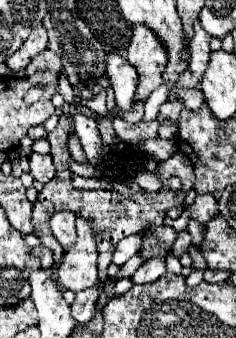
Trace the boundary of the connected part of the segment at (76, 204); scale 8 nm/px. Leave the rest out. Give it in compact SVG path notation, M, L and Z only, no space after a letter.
M62 114L58 126L48 134L48 142L50 142L50 154L54 158L54 166L56 166L56 176L44 184L42 192L38 194L38 200L34 202L34 212L32 212L32 224L34 224L34 234L42 240L44 246L48 246L54 253L54 264L60 264L64 255L64 250L54 240L52 232L48 232L48 218L58 212L58 210L70 210L76 216L84 216L92 228L92 234L96 238L98 244L98 280L100 284L104 284L108 280L108 266L112 264L112 254L116 244L132 234L138 234L142 228L150 226L150 224L162 224L166 210L170 208L180 208L184 206L186 194L192 188L194 180L192 180L192 162L182 154L176 152L172 154L168 160L160 160L158 168L156 168L156 176L160 182L166 182L170 176L178 176L182 180L182 192L180 194L170 194L166 188L158 190L158 192L144 192L144 194L134 194L134 200L126 200L120 192L114 190L76 190L72 186L72 170L68 166L68 162L72 162L72 154L68 150L68 136L74 130L74 120L72 114Z

